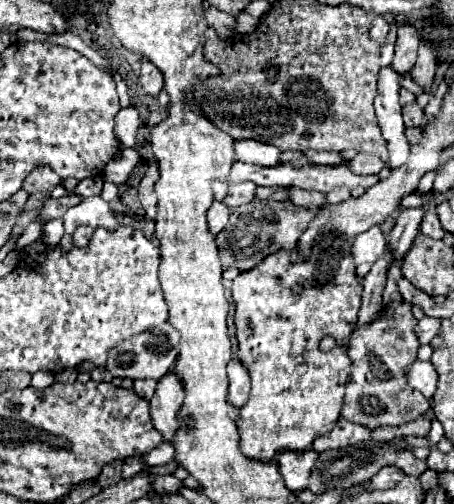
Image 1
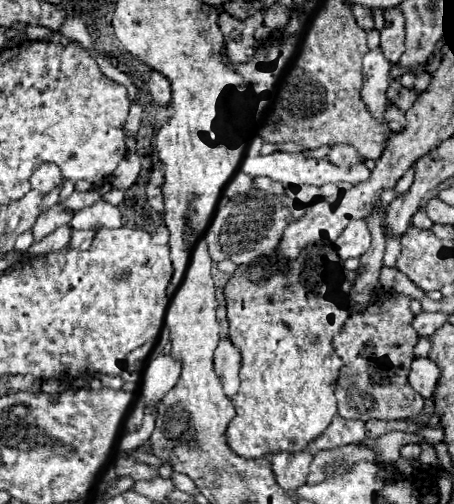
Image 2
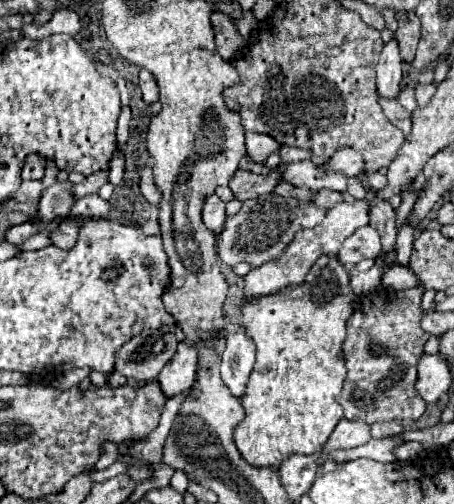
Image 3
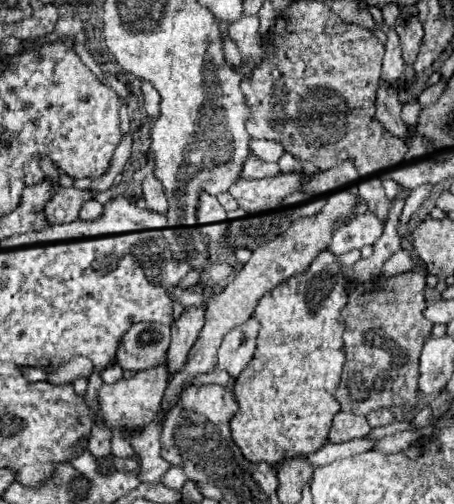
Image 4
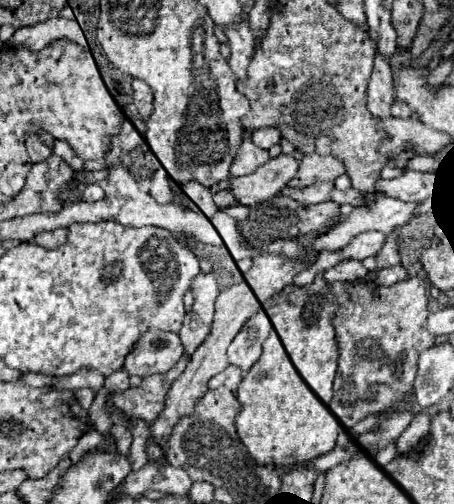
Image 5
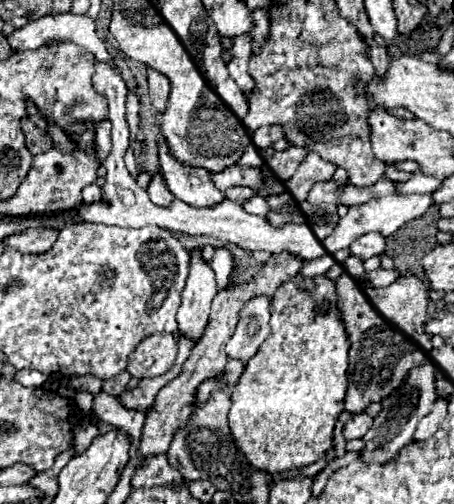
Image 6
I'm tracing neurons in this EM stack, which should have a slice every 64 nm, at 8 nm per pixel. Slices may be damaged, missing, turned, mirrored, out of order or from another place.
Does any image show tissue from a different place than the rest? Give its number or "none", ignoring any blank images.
none

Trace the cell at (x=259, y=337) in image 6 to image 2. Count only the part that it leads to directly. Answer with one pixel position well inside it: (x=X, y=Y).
(x=226, y=357)

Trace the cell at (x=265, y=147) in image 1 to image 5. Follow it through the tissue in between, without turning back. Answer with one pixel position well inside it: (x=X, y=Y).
(x=268, y=136)

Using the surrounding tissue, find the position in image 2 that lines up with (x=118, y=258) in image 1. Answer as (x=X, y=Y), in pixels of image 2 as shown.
(x=126, y=262)

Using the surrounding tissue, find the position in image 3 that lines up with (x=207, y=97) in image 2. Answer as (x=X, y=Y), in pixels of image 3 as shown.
(x=195, y=91)

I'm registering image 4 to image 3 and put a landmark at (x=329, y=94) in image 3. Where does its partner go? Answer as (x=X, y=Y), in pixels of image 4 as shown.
(x=331, y=106)

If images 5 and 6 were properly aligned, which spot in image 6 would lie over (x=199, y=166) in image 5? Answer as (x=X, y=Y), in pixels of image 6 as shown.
(x=210, y=158)

